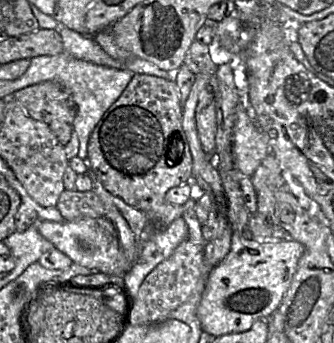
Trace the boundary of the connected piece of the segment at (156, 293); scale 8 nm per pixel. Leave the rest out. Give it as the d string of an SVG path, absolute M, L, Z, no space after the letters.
M196 194L182 205L182 218L184 219L188 230L187 237L174 249L169 257L164 259L153 270L151 270L151 272L142 281L137 295L134 298L130 316L131 325L159 323L170 319L170 313L187 300L199 279L201 277L206 277L207 279L211 268L207 266L204 261L204 246L206 242L202 235L202 224L199 222L195 214L195 204Z

